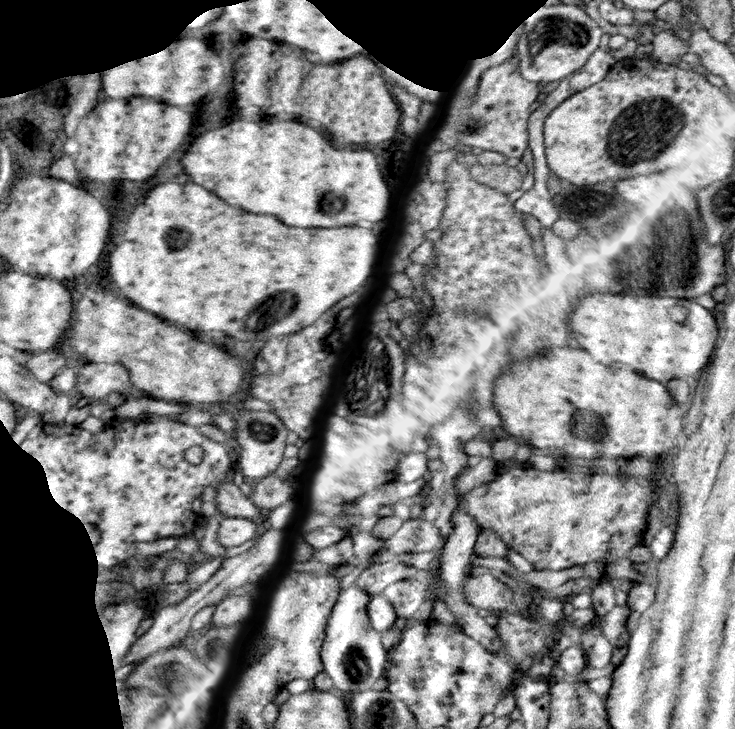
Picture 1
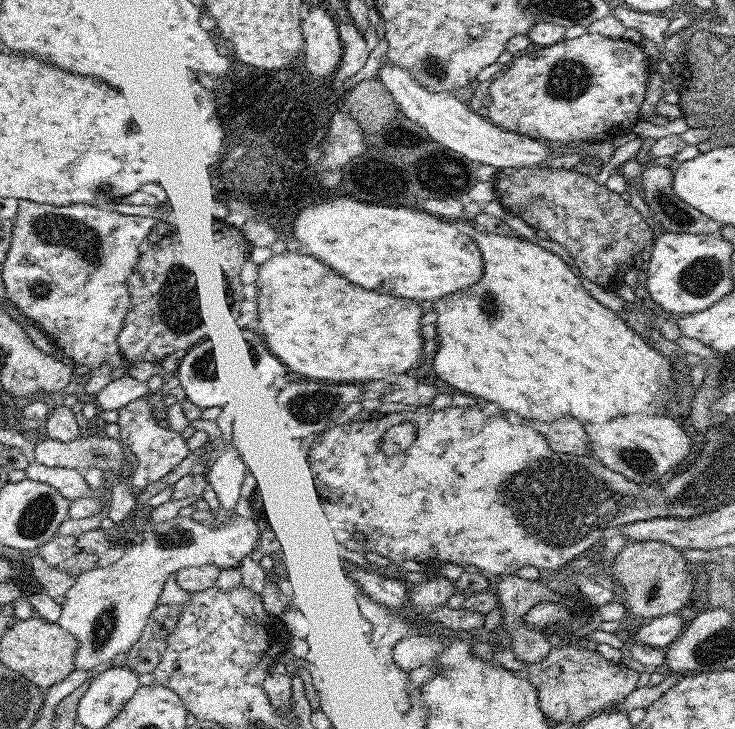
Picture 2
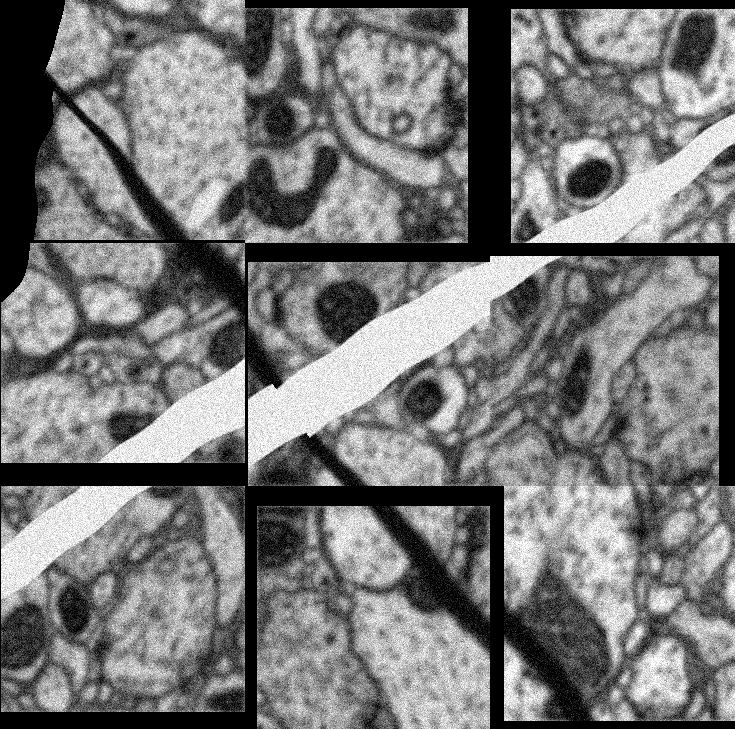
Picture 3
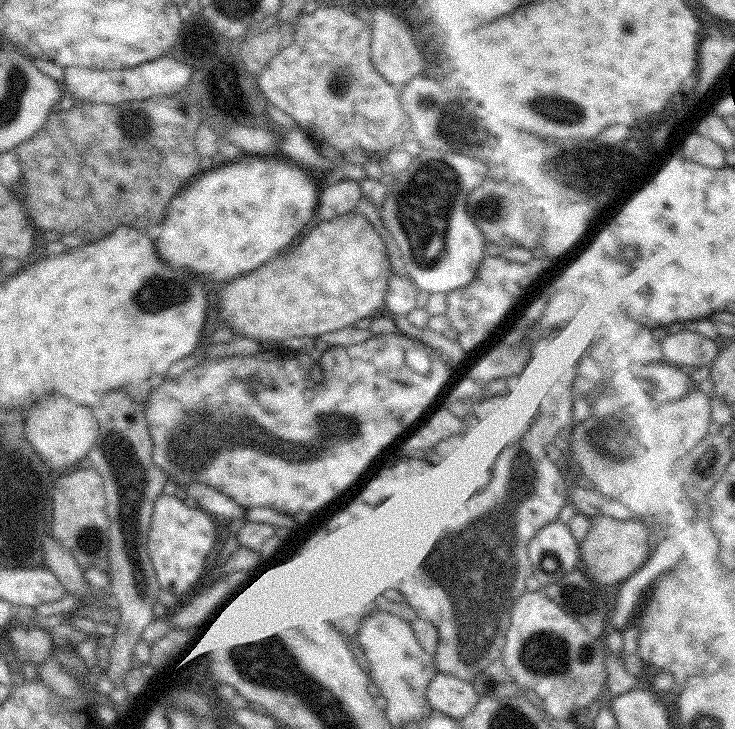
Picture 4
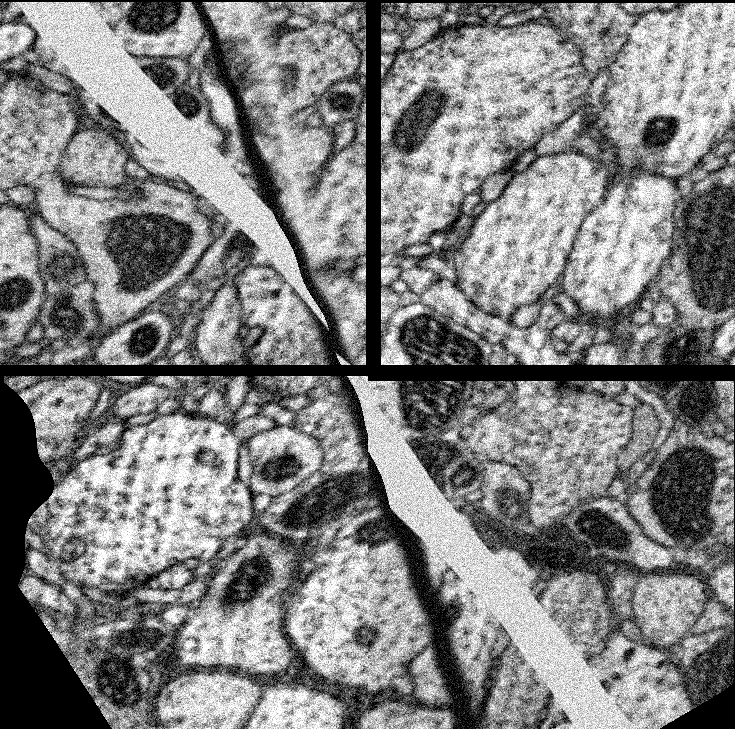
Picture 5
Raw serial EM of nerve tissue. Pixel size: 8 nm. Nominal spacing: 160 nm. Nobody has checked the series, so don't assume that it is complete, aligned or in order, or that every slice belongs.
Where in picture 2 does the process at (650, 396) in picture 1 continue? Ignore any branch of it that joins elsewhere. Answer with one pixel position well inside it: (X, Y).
(322, 330)

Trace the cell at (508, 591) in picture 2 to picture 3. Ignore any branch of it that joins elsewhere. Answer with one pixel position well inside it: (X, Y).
(717, 640)

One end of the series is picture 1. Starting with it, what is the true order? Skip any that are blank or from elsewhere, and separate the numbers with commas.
1, 5, 4, 3, 2

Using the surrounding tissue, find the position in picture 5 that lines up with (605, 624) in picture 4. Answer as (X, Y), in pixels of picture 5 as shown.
(57, 102)

